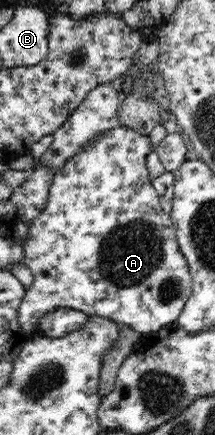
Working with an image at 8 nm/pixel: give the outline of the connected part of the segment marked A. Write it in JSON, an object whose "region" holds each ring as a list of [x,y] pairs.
{"region":[[[114,131],[98,134],[93,137],[75,156],[72,156],[63,168],[53,177],[49,187],[49,196],[45,208],[29,223],[28,237],[22,242],[25,266],[33,273],[34,281],[18,308],[18,323],[25,332],[37,333],[38,320],[56,308],[69,308],[84,312],[86,315],[97,315],[113,319],[119,324],[128,325],[143,334],[157,332],[160,328],[175,324],[192,291],[192,278],[187,260],[179,248],[176,228],[170,213],[162,209],[159,195],[151,184],[147,171],[147,154],[154,150],[148,135],[130,131]]]}

